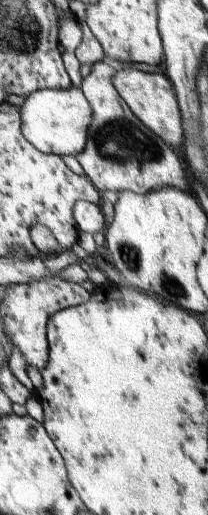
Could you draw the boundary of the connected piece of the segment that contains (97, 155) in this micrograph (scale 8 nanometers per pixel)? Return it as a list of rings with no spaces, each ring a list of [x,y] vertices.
[[[96,62],[90,75],[81,83],[81,90],[92,108],[92,123],[84,151],[75,155],[101,197],[105,191],[133,191],[147,194],[159,187],[185,189],[186,177],[174,149],[150,131],[128,107],[114,87],[113,77],[118,69]]]

